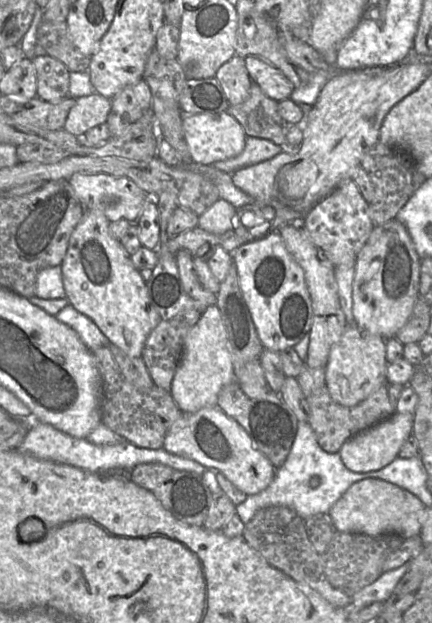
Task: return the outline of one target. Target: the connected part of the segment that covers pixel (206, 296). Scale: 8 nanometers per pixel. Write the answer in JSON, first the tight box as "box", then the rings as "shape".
{"box":[174,249,216,307],"shape":[[[181,249],[174,253],[176,261],[178,261],[178,268],[180,277],[185,290],[197,302],[206,307],[216,303],[216,294],[204,288],[194,271],[194,257],[189,251]]]}

